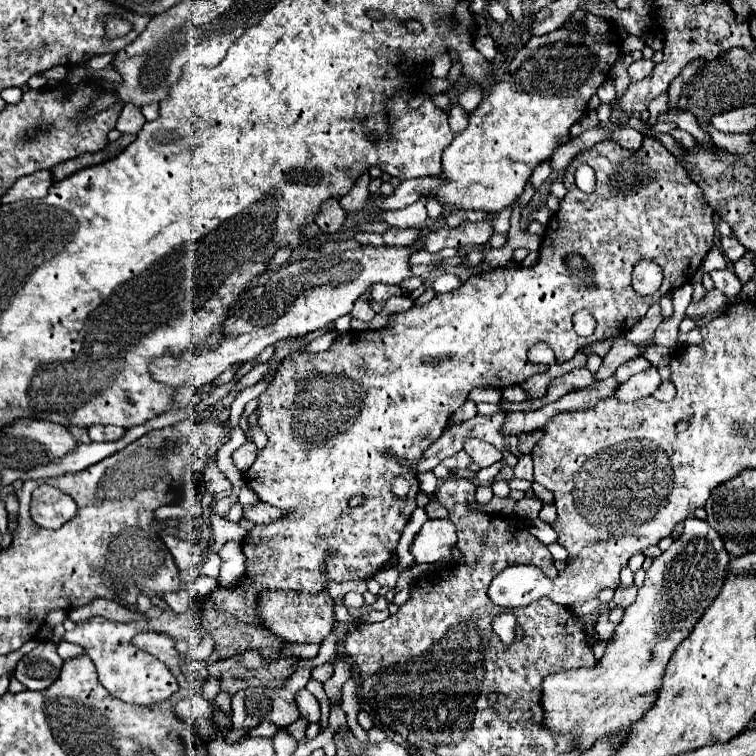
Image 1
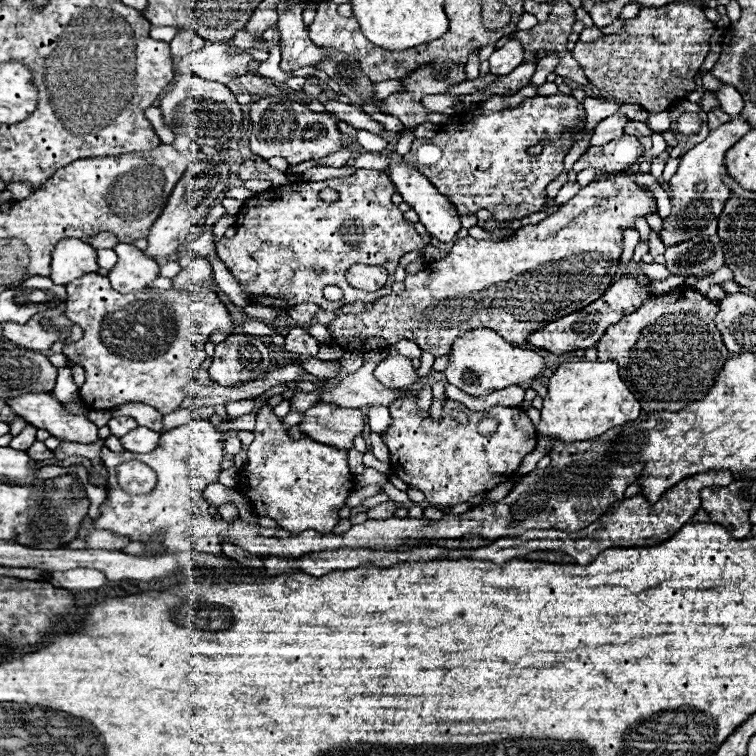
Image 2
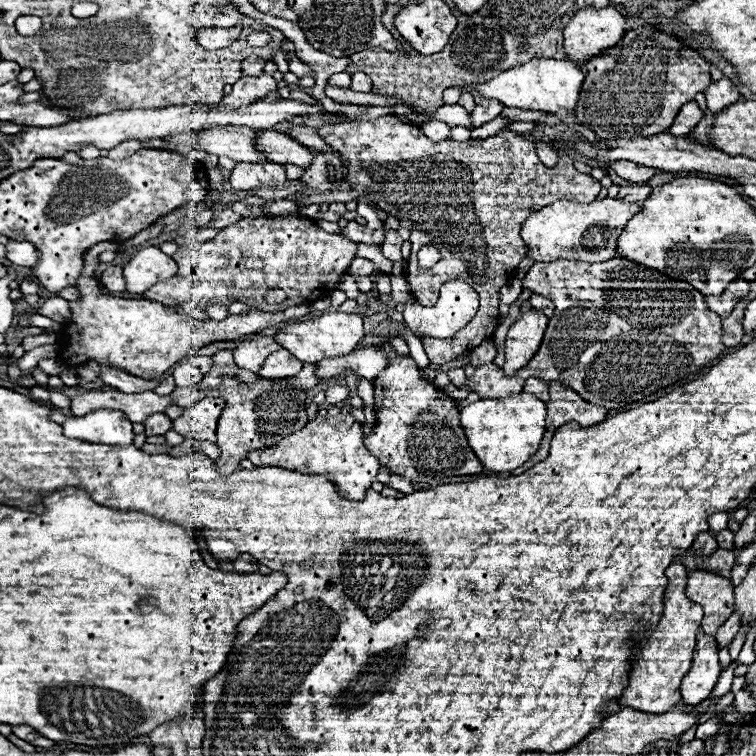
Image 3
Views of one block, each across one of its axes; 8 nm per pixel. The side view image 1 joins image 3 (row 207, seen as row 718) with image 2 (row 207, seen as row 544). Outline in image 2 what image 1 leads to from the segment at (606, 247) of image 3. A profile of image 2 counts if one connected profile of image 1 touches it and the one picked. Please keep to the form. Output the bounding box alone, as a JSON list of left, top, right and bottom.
[660,116,750,246]

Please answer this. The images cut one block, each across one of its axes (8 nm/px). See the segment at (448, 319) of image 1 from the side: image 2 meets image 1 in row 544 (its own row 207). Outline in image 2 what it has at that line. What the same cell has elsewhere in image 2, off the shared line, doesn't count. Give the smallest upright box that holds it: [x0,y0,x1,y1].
[218,168,424,312]

